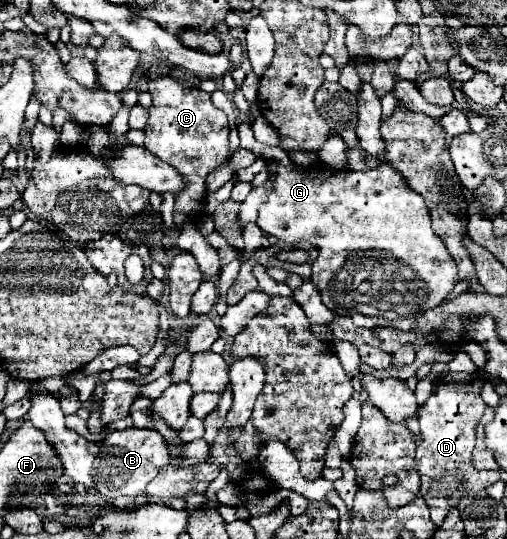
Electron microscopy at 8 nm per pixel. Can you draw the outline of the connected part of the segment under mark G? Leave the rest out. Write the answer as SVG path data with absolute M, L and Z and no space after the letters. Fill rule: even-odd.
M380 164L376 170L288 170L278 166L278 176L268 200L258 210L256 224L268 234L282 242L310 242L318 250L316 262L312 262L312 282L318 288L322 302L338 316L350 314L356 326L376 328L394 326L408 330L416 316L424 314L428 308L436 308L456 286L456 264L448 254L442 238L432 230L430 214L424 198L408 188L402 176L388 164ZM396 262L406 266L404 276L396 274ZM364 296L372 296L372 302L386 302L390 310L402 304L410 306L410 314L398 314L396 320L386 320L384 316L364 316L358 312L360 304L366 304Z

